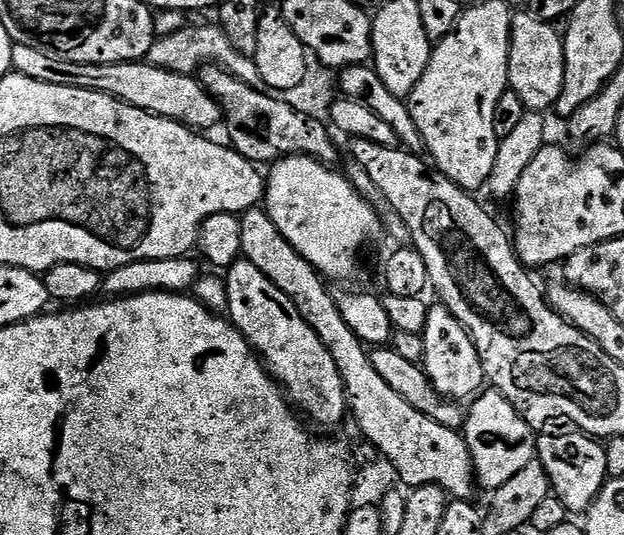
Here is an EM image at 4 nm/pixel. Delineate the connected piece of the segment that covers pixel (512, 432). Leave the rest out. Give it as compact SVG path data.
M493 390L486 391L473 397L474 405L471 406L470 412L468 408L465 413L460 433L470 451L477 483L482 488L493 490L504 486L504 482L508 482L508 478L512 478L512 474L516 474L524 466L535 463L536 432L510 405L509 400L505 400Z

